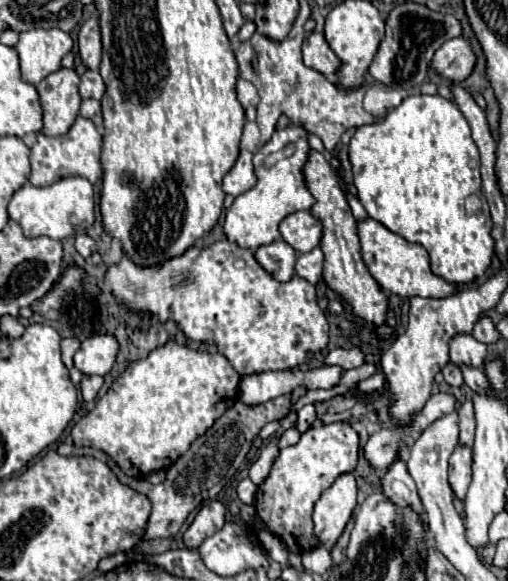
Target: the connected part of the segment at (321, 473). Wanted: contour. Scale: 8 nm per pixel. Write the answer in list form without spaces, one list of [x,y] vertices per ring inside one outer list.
[[[331,423],[311,427],[305,431],[297,445],[281,449],[273,463],[269,477],[259,485],[255,495],[257,515],[267,529],[277,535],[289,551],[303,553],[315,547],[313,539],[313,505],[319,495],[339,479],[339,475],[355,471],[359,461],[359,435],[349,423]]]

